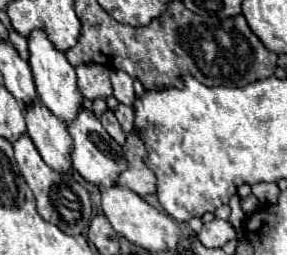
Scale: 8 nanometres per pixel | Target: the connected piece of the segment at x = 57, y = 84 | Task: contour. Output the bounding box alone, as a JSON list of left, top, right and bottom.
[28,29,82,123]

